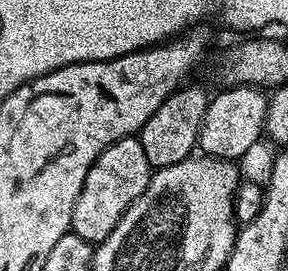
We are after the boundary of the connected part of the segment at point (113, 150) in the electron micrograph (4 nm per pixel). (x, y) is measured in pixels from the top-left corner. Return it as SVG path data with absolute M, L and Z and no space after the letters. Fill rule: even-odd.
M138 136L112 141L89 167L89 175L85 175L81 195L77 195L77 203L73 207L70 232L92 243L103 242L117 227L128 207L146 191L152 174L153 168L145 157Z

